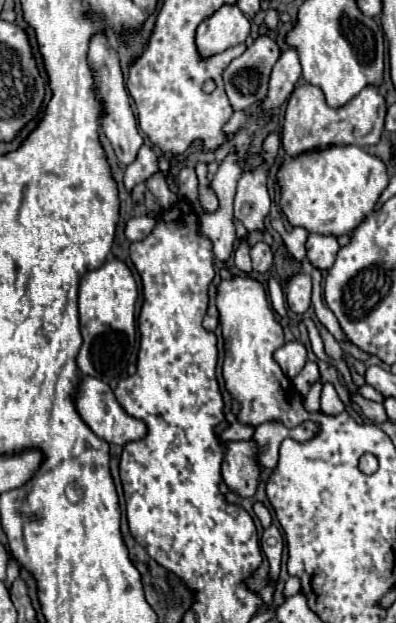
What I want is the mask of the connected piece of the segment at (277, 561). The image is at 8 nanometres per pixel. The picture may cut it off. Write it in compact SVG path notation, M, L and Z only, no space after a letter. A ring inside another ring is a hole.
M272 524L265 529L261 539L261 547L270 564L270 581L276 581L279 577L283 546L283 536L275 525Z

